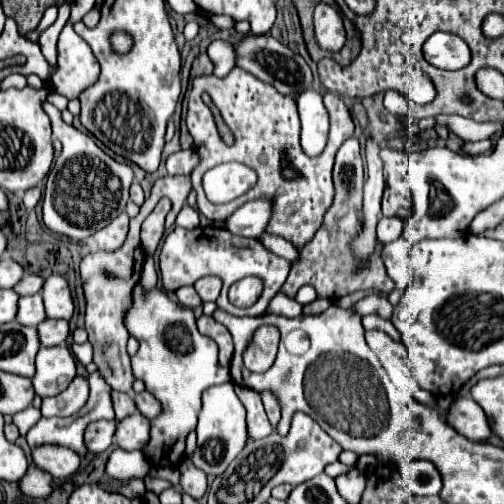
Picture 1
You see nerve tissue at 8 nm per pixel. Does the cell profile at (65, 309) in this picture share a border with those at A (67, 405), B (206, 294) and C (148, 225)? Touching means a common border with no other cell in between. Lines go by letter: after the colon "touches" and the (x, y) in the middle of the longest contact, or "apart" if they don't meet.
A: apart
B: apart
C: apart

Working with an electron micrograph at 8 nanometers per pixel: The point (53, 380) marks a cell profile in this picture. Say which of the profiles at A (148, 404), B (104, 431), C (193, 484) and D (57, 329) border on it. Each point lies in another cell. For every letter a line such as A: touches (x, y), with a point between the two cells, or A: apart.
A: apart
B: apart
C: apart
D: touches (53, 345)

